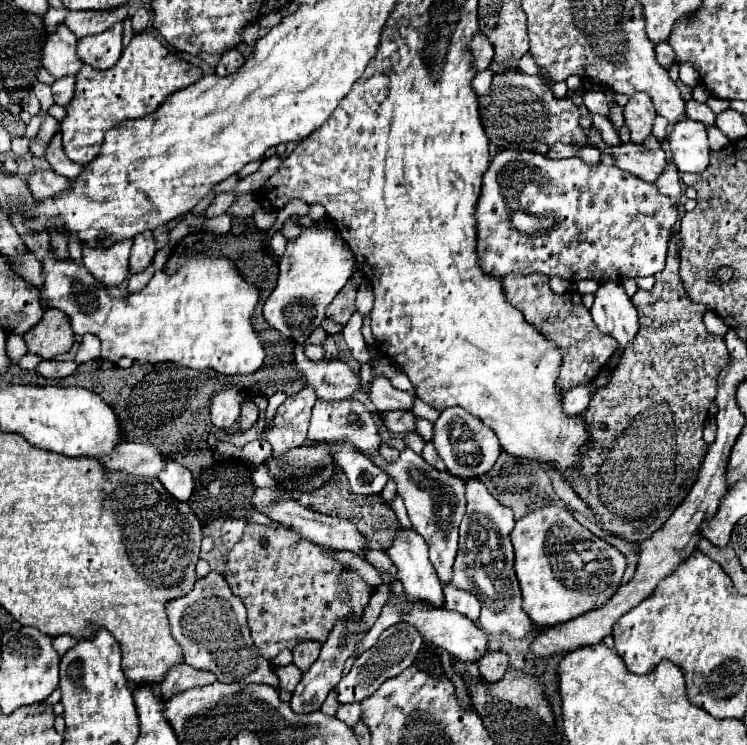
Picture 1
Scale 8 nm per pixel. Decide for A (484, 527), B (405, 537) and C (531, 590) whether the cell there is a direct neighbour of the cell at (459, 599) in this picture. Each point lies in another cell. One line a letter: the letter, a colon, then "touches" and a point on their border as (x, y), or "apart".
A: touches (473, 594)
B: touches (443, 595)
C: apart

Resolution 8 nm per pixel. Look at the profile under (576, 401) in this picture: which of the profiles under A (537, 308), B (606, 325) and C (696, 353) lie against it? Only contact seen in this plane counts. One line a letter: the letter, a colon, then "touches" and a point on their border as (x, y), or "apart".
A: touches (576, 386)
B: apart
C: touches (589, 403)

